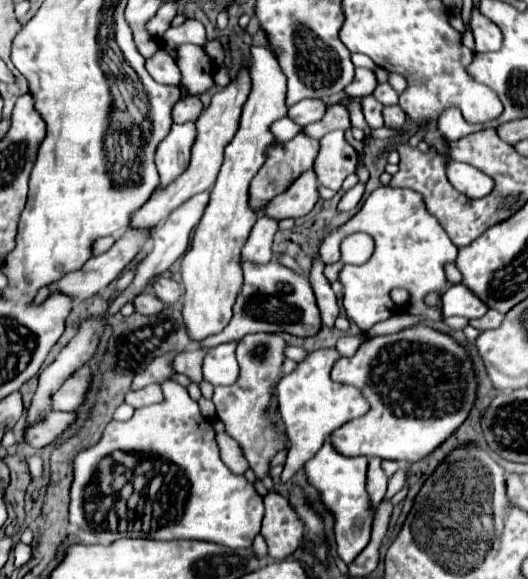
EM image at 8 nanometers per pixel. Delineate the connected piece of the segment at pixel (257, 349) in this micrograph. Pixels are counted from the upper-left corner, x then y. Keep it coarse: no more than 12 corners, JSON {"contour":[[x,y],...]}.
{"contour":[[246,334],[240,376],[212,402],[256,477],[284,448],[278,412],[266,414],[286,342]]}

